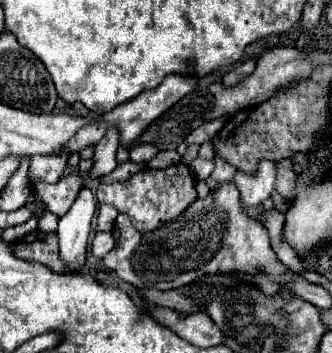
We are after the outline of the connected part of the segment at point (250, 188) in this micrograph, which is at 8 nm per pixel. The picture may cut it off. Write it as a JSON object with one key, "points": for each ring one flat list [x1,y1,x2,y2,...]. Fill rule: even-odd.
{"points":[[260,161,258,171,254,175,246,175,244,171,238,171,234,175,234,183,240,189,240,197,242,197,242,203,246,207,260,205,274,191,274,183,276,183,274,163,272,161]]}

